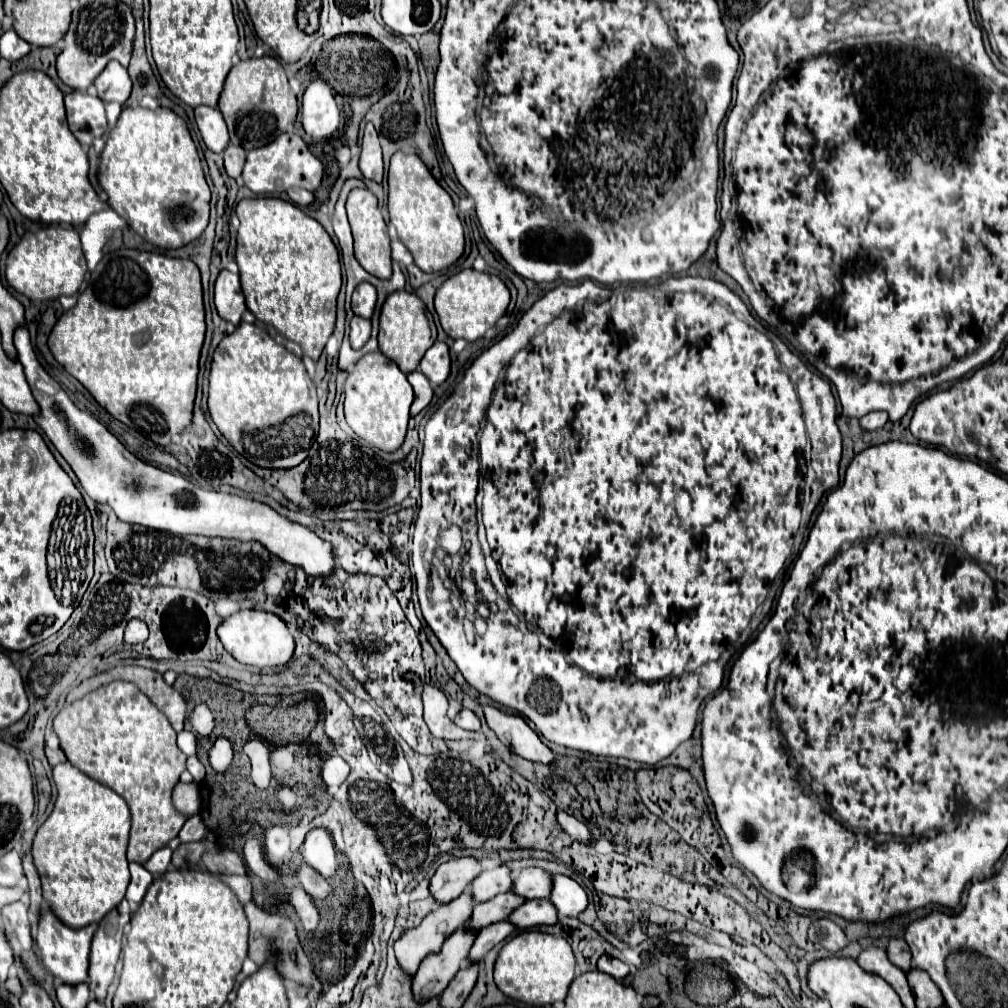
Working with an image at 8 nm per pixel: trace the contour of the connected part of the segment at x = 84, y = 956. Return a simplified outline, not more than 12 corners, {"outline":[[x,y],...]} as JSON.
{"outline":[[40,912],[42,964],[66,984],[88,980],[98,924],[70,928]]}

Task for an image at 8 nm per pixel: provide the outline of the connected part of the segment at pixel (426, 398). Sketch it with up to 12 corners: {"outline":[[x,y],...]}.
{"outline":[[420,370],[408,374],[414,388],[410,414],[416,416],[432,400],[432,386]]}

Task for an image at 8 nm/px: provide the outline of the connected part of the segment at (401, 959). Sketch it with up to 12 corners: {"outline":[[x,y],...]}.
{"outline":[[472,896],[434,908],[396,940],[396,960],[412,978],[472,916]]}

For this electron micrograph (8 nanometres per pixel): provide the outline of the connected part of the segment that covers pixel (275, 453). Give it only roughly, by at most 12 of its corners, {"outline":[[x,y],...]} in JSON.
{"outline":[[258,324],[216,346],[208,412],[262,468],[300,464],[318,400]]}

